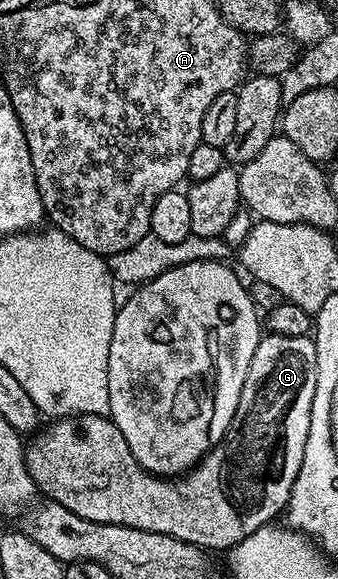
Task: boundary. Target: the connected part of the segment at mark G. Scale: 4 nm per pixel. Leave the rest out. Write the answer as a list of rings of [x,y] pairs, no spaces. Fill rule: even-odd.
[[[271,334],[261,335],[258,346],[254,350],[254,358],[250,358],[250,370],[246,382],[242,386],[242,398],[238,398],[238,410],[234,410],[234,418],[226,430],[224,436],[219,437],[211,445],[209,451],[205,452],[204,457],[195,468],[183,473],[179,477],[178,483],[172,478],[161,478],[153,476],[146,471],[141,464],[136,461],[130,446],[126,446],[126,438],[122,438],[122,430],[108,416],[77,416],[75,418],[56,418],[51,421],[52,424],[41,427],[27,441],[24,450],[24,461],[30,470],[32,480],[37,489],[49,500],[56,500],[66,510],[78,514],[78,518],[86,518],[90,522],[102,522],[103,524],[117,524],[118,526],[130,526],[138,530],[150,530],[158,534],[170,534],[187,544],[195,544],[197,548],[211,550],[213,553],[223,553],[225,550],[231,550],[238,542],[250,538],[262,527],[271,525],[276,515],[283,513],[288,506],[288,499],[292,493],[294,482],[298,478],[298,470],[302,466],[302,454],[306,450],[306,434],[310,434],[310,410],[314,406],[314,390],[318,382],[318,362],[316,361],[316,341],[311,335],[290,338],[289,336],[273,336]]]

